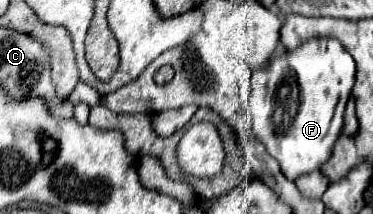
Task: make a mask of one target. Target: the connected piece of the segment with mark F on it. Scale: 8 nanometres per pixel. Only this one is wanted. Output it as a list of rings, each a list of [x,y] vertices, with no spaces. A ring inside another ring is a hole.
[[[311,39],[295,51],[279,51],[269,67],[253,73],[253,97],[259,101],[253,111],[253,133],[277,159],[287,179],[317,171],[329,159],[343,135],[343,115],[353,83],[355,61],[337,39]]]

